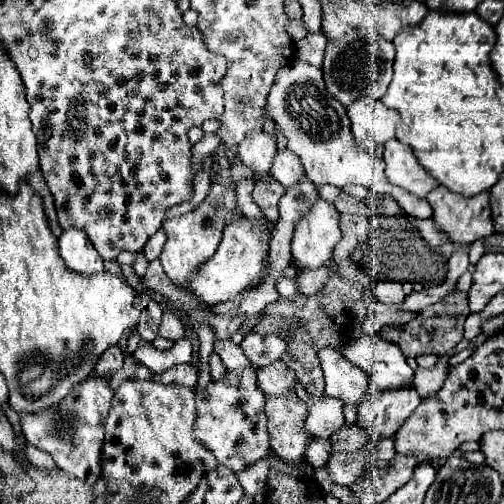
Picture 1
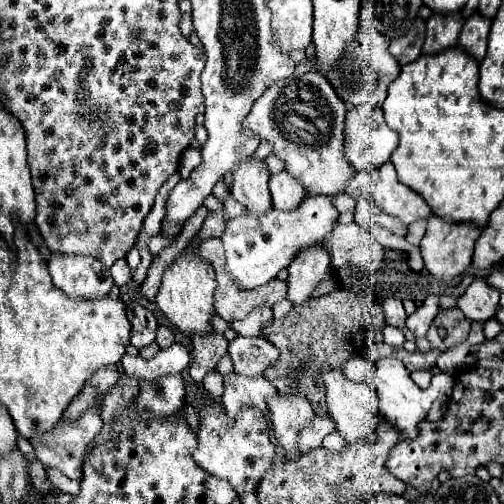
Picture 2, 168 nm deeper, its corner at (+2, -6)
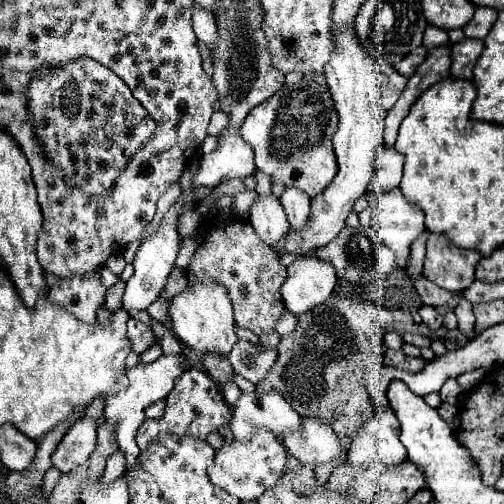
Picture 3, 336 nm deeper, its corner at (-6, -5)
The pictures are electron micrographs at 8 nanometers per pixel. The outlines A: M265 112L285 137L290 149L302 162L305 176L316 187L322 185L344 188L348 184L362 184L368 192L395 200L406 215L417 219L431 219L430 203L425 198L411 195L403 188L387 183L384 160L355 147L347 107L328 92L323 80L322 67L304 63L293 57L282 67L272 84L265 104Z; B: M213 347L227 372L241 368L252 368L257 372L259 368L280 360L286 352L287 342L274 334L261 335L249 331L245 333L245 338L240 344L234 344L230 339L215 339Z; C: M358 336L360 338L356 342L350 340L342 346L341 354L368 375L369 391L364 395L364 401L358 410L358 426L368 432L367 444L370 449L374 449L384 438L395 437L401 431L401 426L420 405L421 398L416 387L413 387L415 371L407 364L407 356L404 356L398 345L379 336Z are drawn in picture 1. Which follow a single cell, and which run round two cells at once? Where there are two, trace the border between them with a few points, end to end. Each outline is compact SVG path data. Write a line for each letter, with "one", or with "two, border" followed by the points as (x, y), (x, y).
A: one
B: two, border (239, 344), (245, 357), (258, 368)
C: two, border (412, 387), (403, 387), (400, 390), (369, 391)

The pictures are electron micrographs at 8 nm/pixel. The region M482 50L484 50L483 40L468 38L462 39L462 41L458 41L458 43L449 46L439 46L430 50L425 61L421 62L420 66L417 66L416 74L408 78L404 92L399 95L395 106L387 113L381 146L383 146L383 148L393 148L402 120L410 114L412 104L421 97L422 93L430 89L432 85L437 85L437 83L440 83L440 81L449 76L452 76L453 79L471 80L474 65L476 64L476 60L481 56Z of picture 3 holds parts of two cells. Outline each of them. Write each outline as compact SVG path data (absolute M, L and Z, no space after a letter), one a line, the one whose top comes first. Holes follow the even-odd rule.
M462 39L450 45L450 72L453 79L471 80L476 60L484 50L483 40Z
M450 45L435 47L428 52L425 61L417 66L416 74L408 78L404 92L399 95L395 106L386 115L381 141L383 148L393 148L402 120L410 114L412 104L432 85L437 85L449 77L450 64Z

